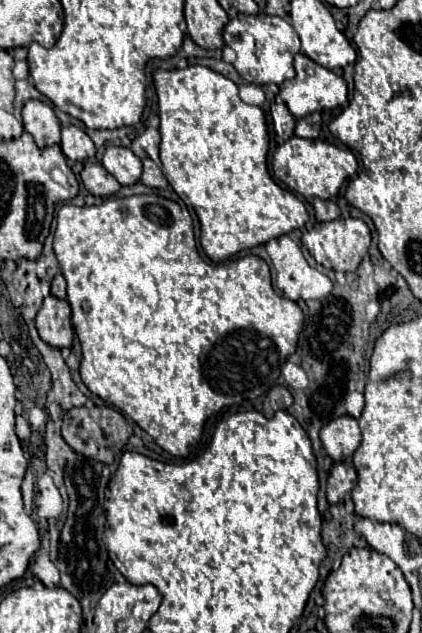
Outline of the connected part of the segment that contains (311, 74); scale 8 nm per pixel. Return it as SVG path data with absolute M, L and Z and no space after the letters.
M304 53L296 55L294 61L296 67L296 77L290 81L284 81L280 87L280 95L284 99L284 103L288 105L290 113L296 119L302 119L314 111L322 111L322 109L334 109L340 107L348 101L348 91L346 91L346 83L342 77L338 77L336 73L320 67L318 63L314 63L312 59L308 59Z

